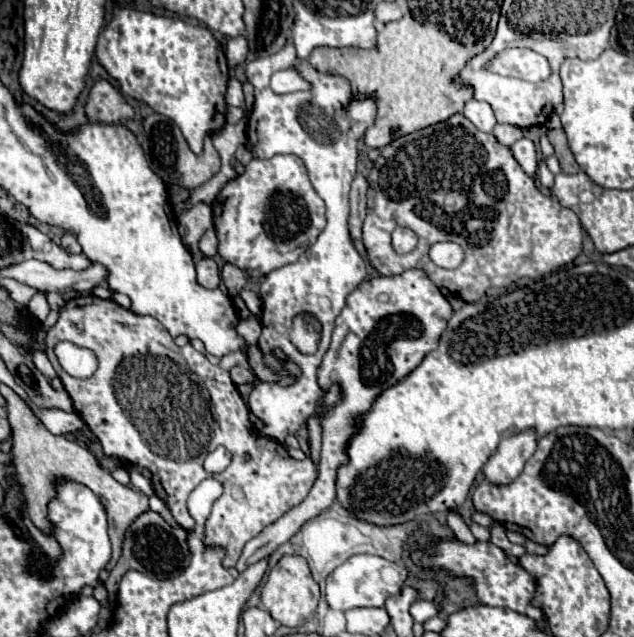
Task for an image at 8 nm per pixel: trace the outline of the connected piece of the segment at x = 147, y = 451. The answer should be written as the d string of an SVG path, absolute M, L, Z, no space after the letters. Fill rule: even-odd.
M92 295L70 299L60 310L57 323L46 331L44 343L50 363L54 365L70 399L74 401L72 405L76 413L88 423L92 433L100 439L104 453L150 469L154 493L170 507L174 519L184 529L188 531L194 529L194 519L186 509L186 499L190 491L206 477L214 477L224 485L224 493L220 501L214 503L212 515L208 517L204 527L206 547L224 549L224 567L234 567L238 557L242 555L244 545L252 537L256 537L264 527L268 527L270 523L280 519L286 511L296 507L314 485L314 475L318 475L318 467L310 459L304 461L292 459L276 439L266 439L266 435L258 433L250 423L248 417L250 411L230 377L232 367L246 365L244 353L240 351L228 353L218 365L212 365L208 357L204 353L198 353L192 345L178 347L170 337L170 333L162 327L162 323L158 323L154 317L136 315L124 307L118 307L118 303L114 303L112 299L104 301ZM58 341L70 341L78 347L86 347L94 351L98 359L96 373L86 379L68 375L60 367L54 355L54 345ZM220 445L224 445L232 453L232 463L220 475L210 475L204 471L202 463L206 455ZM248 451L252 451L252 459L244 457Z

